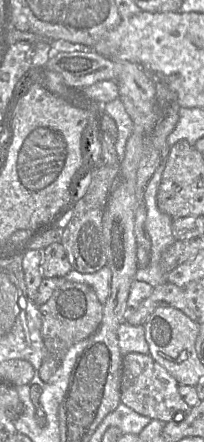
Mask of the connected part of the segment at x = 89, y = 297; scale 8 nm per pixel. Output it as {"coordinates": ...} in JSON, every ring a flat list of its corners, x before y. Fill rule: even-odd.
{"coordinates":[[59,278,59,285,47,302,39,306,42,315,41,336,45,345,45,356,40,367,40,378,47,382,59,368,66,352,74,344,91,337,103,318,102,305,89,285]]}

